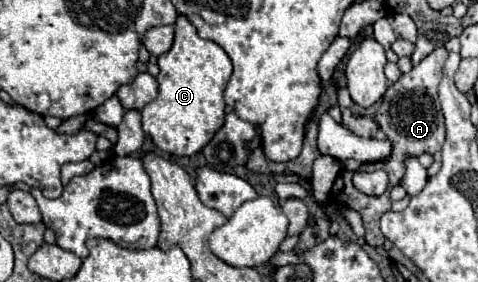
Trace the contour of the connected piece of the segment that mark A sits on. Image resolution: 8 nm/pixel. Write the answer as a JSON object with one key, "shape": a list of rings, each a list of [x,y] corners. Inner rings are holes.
{"shape":[[[444,46],[436,48],[432,54],[428,54],[418,66],[414,66],[408,74],[400,76],[400,84],[404,90],[396,90],[396,82],[388,86],[382,106],[376,114],[376,122],[386,132],[386,138],[392,144],[392,154],[388,160],[362,164],[362,170],[384,170],[390,176],[390,188],[400,184],[404,176],[404,158],[406,154],[436,154],[442,150],[442,144],[446,140],[446,128],[444,128],[444,116],[438,102],[438,82],[442,78],[442,66],[448,58],[448,50]]]}

